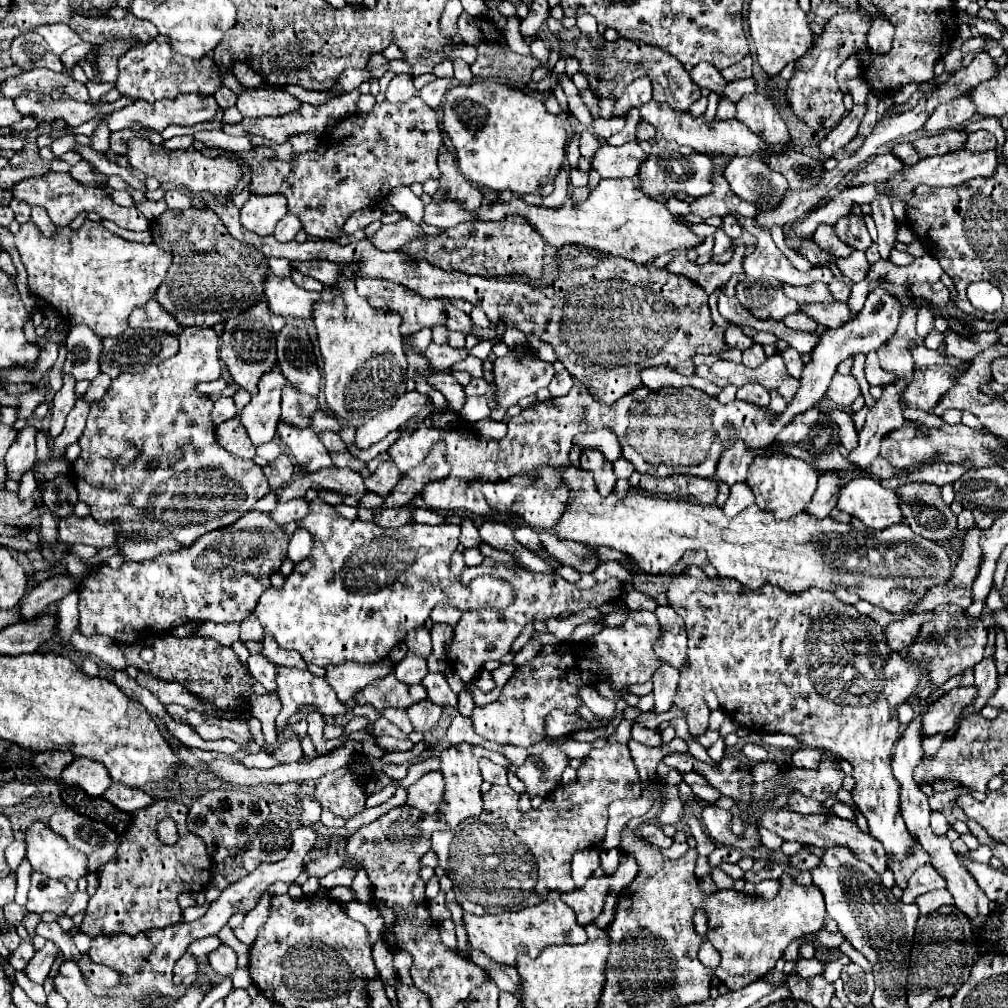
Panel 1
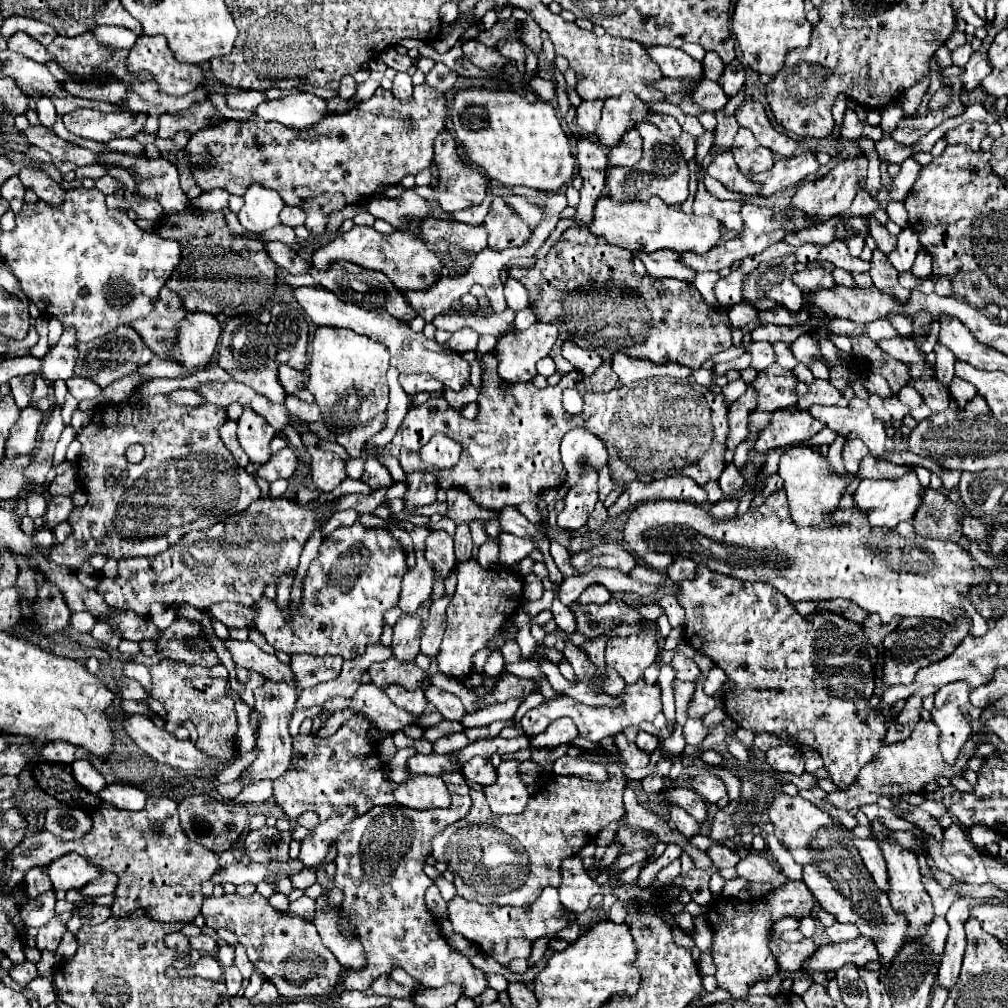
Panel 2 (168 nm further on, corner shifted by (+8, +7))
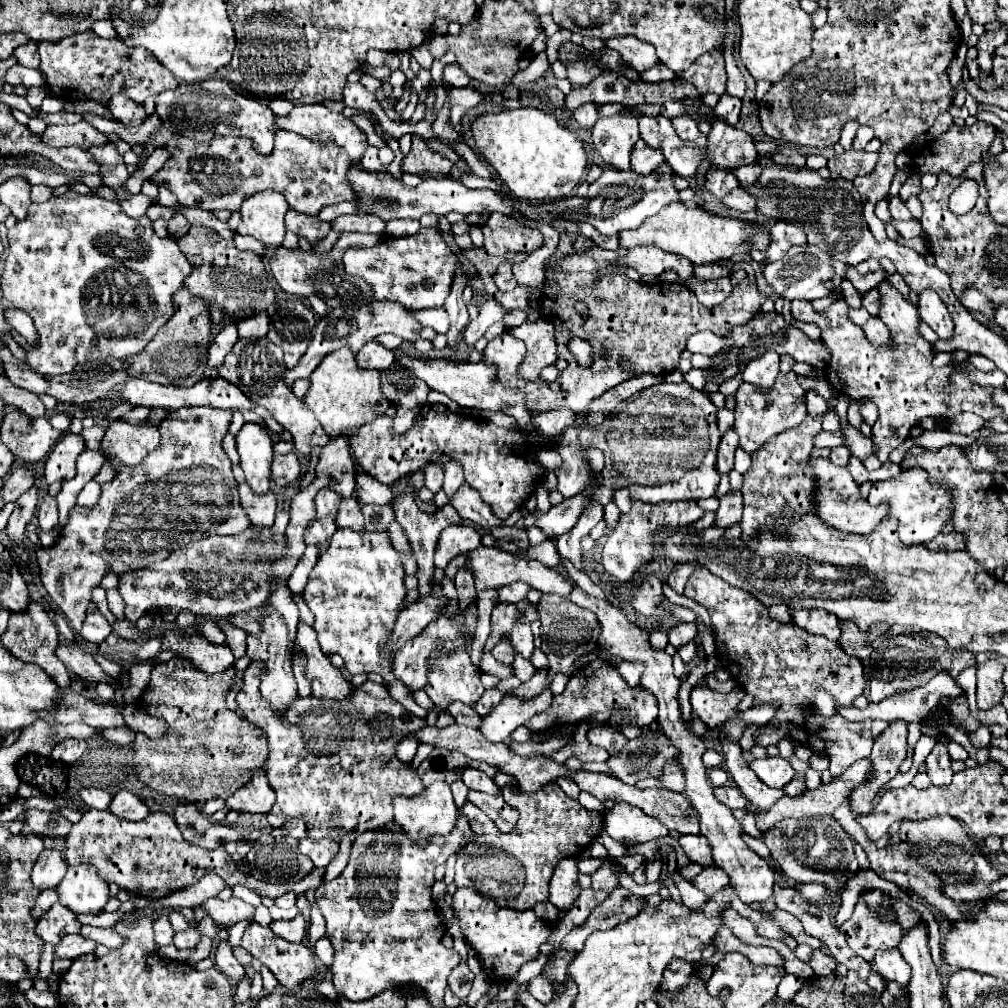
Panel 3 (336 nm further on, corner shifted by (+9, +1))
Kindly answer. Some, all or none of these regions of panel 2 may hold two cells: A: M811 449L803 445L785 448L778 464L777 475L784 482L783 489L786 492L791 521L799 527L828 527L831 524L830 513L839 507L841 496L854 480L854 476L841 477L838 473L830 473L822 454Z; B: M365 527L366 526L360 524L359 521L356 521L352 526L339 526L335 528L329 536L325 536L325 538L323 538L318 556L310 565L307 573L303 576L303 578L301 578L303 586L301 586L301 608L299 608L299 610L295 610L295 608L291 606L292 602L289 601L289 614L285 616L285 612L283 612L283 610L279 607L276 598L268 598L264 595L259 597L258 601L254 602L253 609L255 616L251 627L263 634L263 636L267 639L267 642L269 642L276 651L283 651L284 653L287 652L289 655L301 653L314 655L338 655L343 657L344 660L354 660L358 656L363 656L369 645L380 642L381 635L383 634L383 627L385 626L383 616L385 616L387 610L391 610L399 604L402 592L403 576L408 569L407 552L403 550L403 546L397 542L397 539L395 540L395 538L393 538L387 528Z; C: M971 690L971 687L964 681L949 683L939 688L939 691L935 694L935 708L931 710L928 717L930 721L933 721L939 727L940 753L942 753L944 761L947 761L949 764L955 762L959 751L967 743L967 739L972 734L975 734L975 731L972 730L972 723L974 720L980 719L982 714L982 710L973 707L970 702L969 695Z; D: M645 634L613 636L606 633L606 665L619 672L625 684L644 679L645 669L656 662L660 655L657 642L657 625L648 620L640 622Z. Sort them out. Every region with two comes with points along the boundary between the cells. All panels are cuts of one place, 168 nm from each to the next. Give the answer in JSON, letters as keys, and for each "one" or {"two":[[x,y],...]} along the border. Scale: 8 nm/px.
{"A":"one","B":"one","C":"one","D":"one"}

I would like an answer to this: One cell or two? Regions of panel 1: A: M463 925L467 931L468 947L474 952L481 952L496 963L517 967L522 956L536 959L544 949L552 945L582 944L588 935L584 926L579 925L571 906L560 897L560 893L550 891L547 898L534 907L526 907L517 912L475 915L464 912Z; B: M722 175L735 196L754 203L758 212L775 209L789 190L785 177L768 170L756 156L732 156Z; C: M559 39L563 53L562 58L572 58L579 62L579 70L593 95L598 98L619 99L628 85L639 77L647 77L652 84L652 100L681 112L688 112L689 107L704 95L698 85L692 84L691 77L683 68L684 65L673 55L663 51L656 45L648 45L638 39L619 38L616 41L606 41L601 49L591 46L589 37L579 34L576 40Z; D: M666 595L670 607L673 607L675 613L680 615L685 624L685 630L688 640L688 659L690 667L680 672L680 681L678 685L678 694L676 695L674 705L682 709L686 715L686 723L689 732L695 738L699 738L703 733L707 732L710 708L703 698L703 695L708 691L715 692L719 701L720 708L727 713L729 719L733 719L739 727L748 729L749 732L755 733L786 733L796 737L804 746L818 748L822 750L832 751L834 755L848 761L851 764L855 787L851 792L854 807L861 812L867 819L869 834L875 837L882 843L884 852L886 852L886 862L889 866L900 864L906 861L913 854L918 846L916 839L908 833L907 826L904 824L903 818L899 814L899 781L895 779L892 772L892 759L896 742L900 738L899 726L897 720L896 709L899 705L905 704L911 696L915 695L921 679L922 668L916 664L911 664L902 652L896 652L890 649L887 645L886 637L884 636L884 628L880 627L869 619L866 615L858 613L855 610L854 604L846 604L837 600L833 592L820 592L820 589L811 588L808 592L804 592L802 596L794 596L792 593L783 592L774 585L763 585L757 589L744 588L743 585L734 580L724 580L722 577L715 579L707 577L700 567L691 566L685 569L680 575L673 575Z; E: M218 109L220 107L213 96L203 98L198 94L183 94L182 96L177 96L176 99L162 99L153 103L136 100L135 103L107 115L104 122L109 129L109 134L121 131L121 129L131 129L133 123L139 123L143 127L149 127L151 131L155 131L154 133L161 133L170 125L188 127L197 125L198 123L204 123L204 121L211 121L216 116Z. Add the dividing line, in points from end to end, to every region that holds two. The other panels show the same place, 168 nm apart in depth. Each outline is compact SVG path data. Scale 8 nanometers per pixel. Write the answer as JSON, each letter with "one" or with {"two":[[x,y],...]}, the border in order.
{"A":"one","B":"one","C":"one","D":"one","E":"one"}

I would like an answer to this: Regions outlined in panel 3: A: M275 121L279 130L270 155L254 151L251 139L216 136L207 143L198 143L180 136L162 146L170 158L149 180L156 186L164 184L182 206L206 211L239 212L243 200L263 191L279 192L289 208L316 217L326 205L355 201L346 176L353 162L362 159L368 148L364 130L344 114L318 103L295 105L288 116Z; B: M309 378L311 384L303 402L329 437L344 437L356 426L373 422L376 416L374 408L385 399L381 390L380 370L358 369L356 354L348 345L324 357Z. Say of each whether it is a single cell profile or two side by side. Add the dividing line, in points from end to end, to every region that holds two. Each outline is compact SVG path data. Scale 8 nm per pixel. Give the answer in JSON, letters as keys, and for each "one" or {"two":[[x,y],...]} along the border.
{"A":{"two":[[279,129],[293,131],[321,143],[333,141],[343,149],[352,162]]},"B":"one"}

